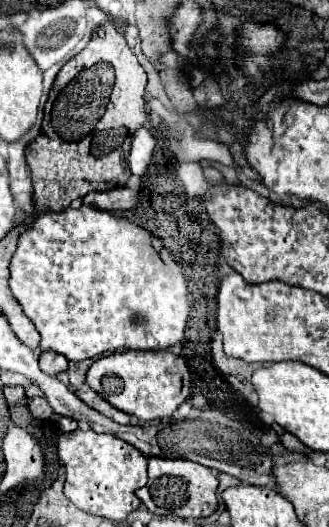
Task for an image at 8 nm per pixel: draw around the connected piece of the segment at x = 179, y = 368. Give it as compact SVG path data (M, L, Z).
M123 351L123 353L113 353L97 359L87 371L87 385L93 391L97 391L105 401L109 401L113 407L129 415L135 415L139 421L153 421L153 419L171 417L175 409L189 397L191 375L185 359L171 351Z

